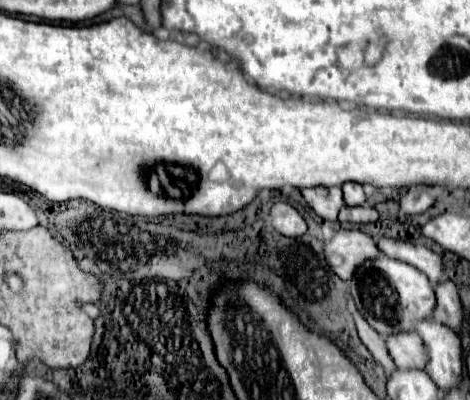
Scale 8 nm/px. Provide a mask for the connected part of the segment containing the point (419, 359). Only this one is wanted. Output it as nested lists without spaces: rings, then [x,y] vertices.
[[[399,332],[395,336],[385,338],[387,348],[399,368],[421,368],[427,364],[427,350],[423,340],[415,332]]]

